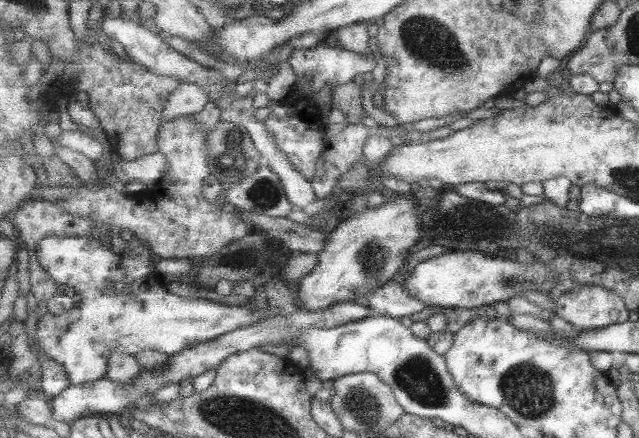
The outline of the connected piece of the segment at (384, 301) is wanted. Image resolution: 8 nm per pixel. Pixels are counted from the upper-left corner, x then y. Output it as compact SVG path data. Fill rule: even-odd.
M390 281L384 288L357 300L360 305L370 309L370 316L392 316L403 318L424 311L427 305L414 299L402 283Z

